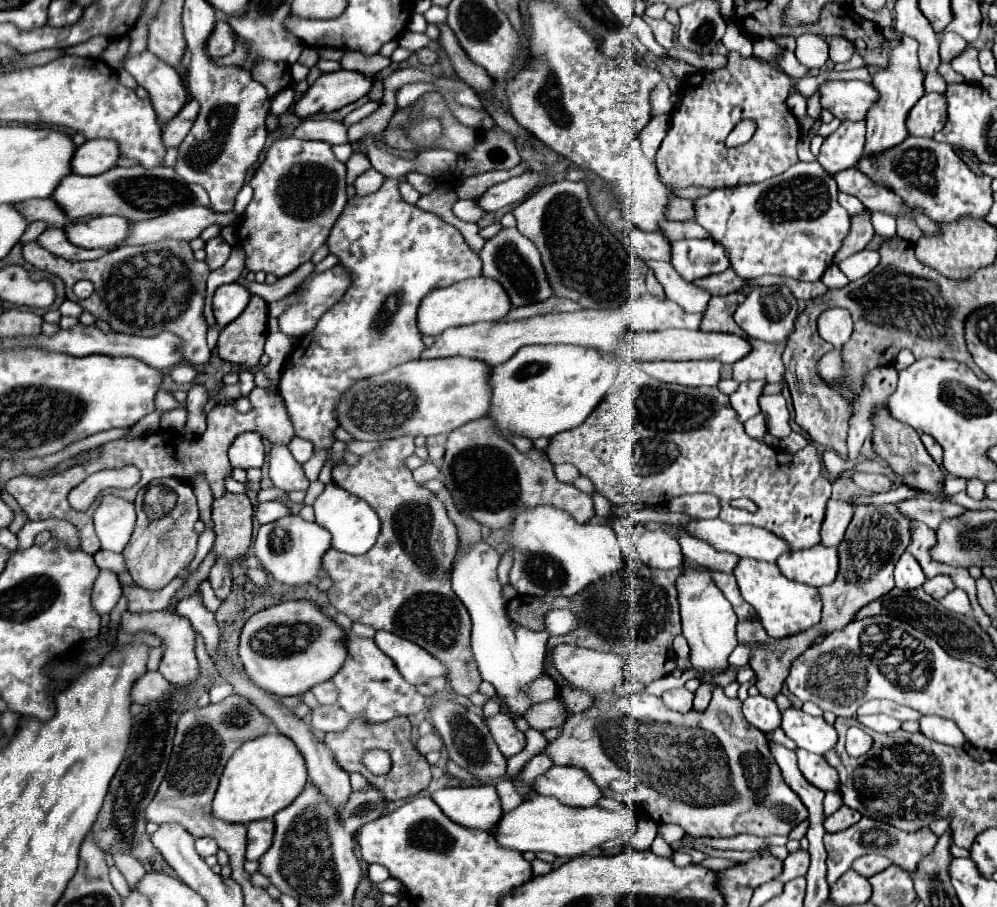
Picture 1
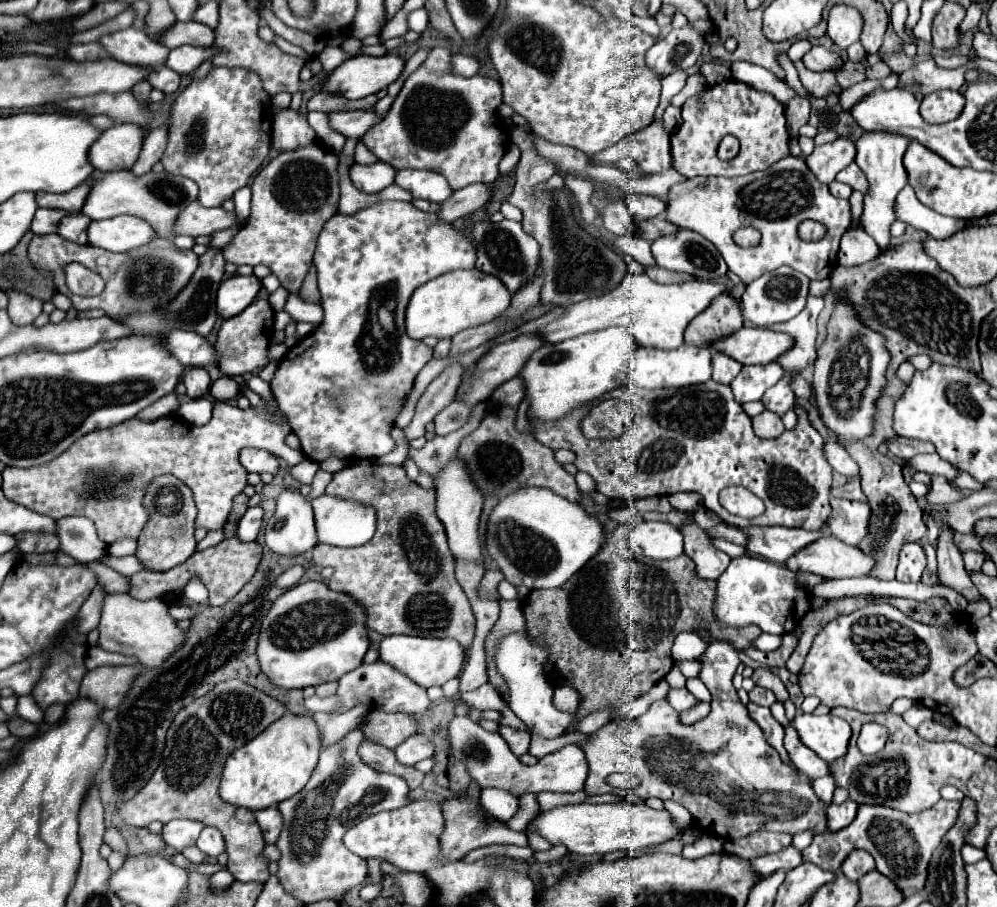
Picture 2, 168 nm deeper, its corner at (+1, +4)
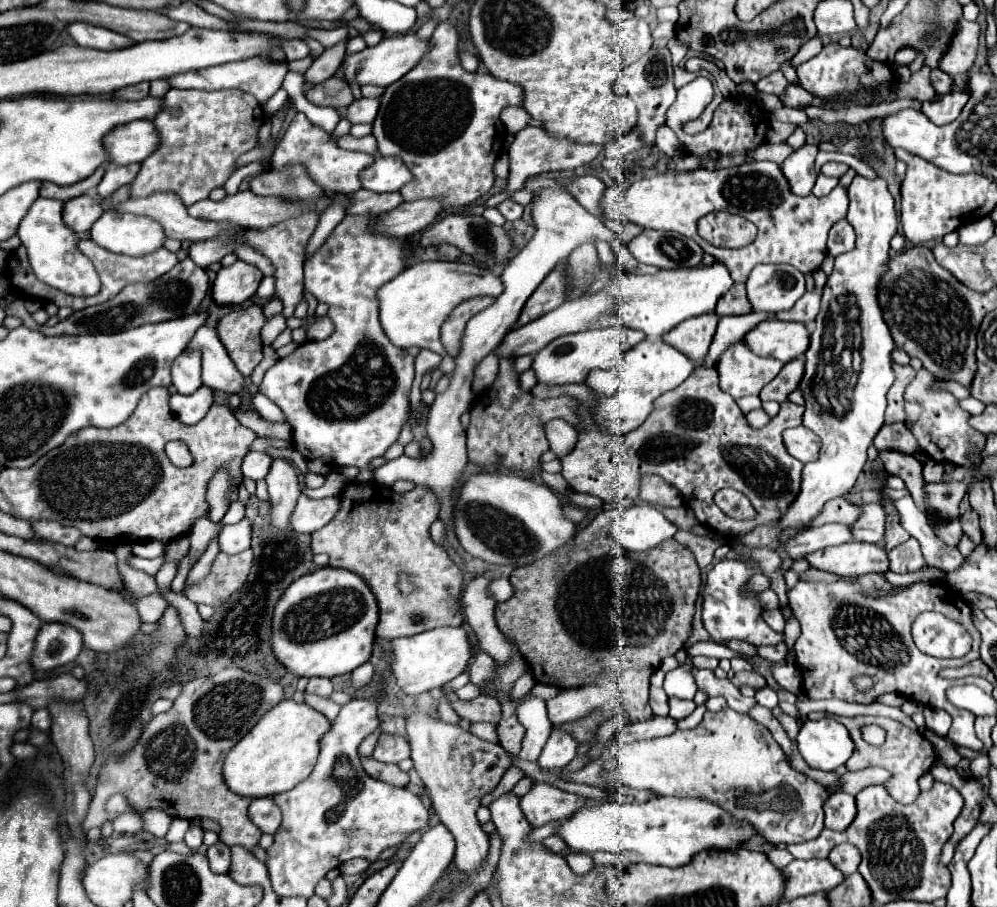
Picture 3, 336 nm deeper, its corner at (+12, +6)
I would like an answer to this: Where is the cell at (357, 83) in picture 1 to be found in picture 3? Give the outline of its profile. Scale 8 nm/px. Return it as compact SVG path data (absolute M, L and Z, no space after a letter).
M405 33L405 35L395 35L395 37L385 37L379 45L375 47L365 47L359 53L347 55L341 71L343 71L343 81L345 83L357 83L357 85L377 85L377 87L389 87L391 83L399 81L407 71L411 71L417 61L427 53L429 41L419 41L415 33Z

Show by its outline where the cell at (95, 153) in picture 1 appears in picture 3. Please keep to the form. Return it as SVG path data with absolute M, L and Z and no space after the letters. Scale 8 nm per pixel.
M137 119L111 129L103 137L103 145L105 153L109 153L109 163L131 165L151 155L159 145L159 137L151 121Z

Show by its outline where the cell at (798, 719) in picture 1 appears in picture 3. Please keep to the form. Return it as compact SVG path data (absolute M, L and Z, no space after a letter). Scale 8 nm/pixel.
M833 717L819 721L803 719L799 725L797 747L801 757L811 767L821 771L833 771L841 767L855 749L845 725Z

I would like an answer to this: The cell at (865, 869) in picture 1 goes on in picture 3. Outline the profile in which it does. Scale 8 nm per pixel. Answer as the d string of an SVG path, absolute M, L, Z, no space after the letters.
M841 843L831 849L829 861L833 865L837 865L837 869L841 869L841 873L845 873L845 877L849 877L851 873L857 871L857 865L861 863L861 853L855 849L855 845Z

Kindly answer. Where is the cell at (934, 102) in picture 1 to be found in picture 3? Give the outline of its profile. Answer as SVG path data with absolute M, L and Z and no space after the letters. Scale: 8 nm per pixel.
M965 91L959 93L947 93L947 95L937 95L933 101L923 101L921 111L935 123L935 125L947 125L955 121L967 103L969 95Z

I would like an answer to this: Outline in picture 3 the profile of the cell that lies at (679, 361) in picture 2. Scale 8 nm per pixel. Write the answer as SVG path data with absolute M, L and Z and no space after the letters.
M661 339L641 341L641 345L635 345L629 349L629 353L625 353L621 365L607 371L595 369L589 373L585 385L589 385L599 397L595 405L595 421L609 433L627 435L629 431L637 429L653 411L653 399L681 385L689 373L693 373L693 369L693 359Z

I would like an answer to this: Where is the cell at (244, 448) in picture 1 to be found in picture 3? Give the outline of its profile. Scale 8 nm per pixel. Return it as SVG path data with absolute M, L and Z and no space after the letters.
M249 451L243 459L243 477L251 477L255 481L265 479L269 469L271 469L273 459L267 453L257 453L257 451Z

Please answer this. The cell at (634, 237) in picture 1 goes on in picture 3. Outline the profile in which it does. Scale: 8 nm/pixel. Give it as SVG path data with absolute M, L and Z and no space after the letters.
M593 175L575 177L565 187L581 203L581 207L585 207L589 213L599 217L601 221L605 221L605 215L603 215L603 209L601 209L601 199L603 199L603 193L605 193L607 187L603 185L601 179L597 179Z

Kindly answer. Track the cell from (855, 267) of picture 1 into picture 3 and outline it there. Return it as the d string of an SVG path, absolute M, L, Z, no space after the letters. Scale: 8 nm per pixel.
M847 219L837 221L831 231L829 231L829 241L827 241L827 253L831 257L837 257L841 253L849 253L855 245L855 231L849 225Z

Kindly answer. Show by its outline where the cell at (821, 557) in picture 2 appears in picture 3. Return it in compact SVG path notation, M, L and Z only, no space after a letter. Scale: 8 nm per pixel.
M849 541L845 545L833 545L805 557L811 567L835 573L835 575L867 575L887 571L889 559L881 545Z

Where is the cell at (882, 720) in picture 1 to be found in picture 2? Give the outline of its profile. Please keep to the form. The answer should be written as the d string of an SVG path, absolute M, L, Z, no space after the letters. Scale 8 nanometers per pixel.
M914 707L914 709L910 709L910 711L904 713L904 721L910 727L918 727L920 723L930 721L932 717L934 717L934 711L932 709L926 709L926 707Z

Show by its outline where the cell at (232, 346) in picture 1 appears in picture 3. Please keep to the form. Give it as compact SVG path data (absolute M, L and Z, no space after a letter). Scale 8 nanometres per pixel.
M259 305L231 311L217 323L219 339L225 345L235 367L243 373L243 377L249 377L263 357L263 343L259 337L263 323L265 315Z

